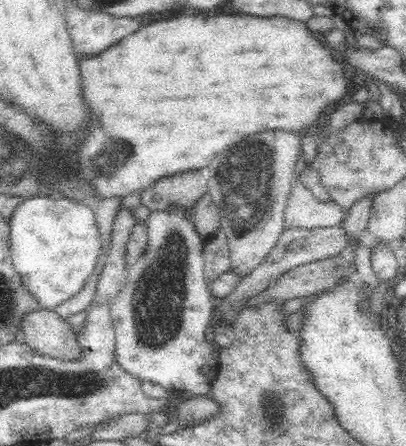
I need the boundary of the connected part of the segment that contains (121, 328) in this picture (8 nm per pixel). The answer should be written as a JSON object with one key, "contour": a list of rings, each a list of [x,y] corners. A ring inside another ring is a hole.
{"contour":[[[177,200],[166,204],[164,208],[150,211],[148,223],[148,249],[127,271],[124,285],[118,291],[110,312],[114,319],[117,334],[116,354],[119,363],[132,374],[137,374],[142,380],[150,380],[160,384],[167,391],[184,390],[192,392],[193,396],[208,395],[213,380],[203,370],[212,363],[211,345],[206,342],[206,328],[214,325],[214,299],[210,285],[204,276],[204,259],[202,258],[203,238],[200,237],[191,217],[188,207],[179,204]]]}

